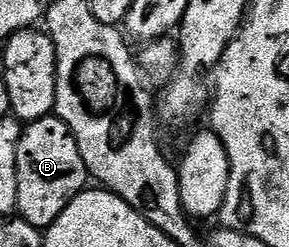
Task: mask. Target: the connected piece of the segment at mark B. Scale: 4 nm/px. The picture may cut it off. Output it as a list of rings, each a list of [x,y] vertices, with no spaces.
[[[56,116],[41,118],[29,123],[22,131],[22,139],[18,141],[18,151],[16,152],[16,184],[18,185],[18,204],[16,207],[17,217],[22,221],[32,224],[38,231],[49,230],[50,225],[76,200],[76,196],[81,194],[88,186],[88,175],[84,156],[80,156],[80,148],[76,144],[76,136]]]

